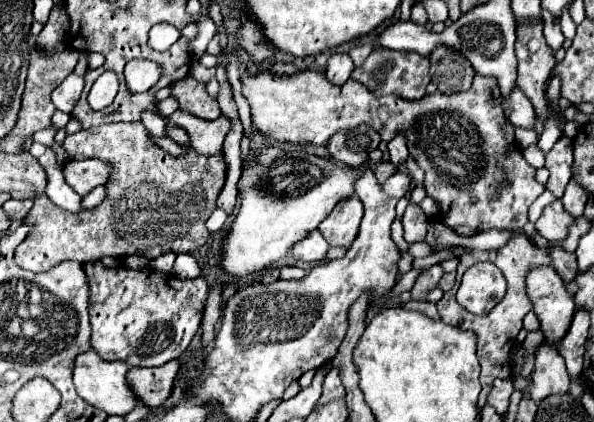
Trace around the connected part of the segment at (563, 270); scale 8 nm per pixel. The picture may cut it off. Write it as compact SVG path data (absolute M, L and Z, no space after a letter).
M552 245L548 253L550 253L552 267L556 269L556 273L562 277L564 283L570 283L576 277L576 271L578 271L578 267L576 267L576 255L564 251L558 245Z

